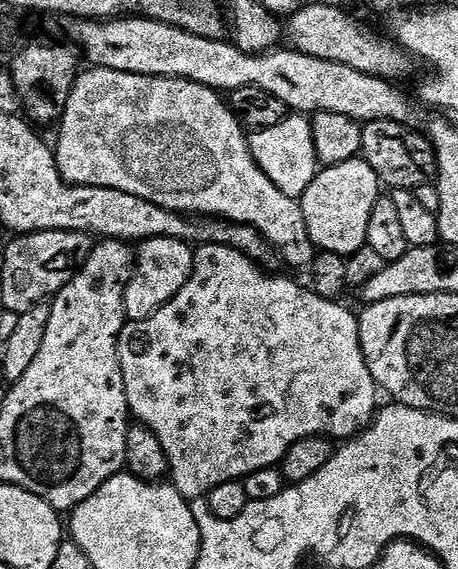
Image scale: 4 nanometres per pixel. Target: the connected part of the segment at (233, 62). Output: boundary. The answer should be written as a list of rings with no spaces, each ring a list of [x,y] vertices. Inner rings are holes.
[[[106,18],[100,20],[75,19],[75,45],[80,44],[83,57],[90,59],[91,65],[120,70],[128,74],[141,76],[168,76],[173,80],[191,80],[217,90],[222,94],[235,92],[244,86],[256,86],[276,94],[284,102],[286,108],[294,114],[313,114],[316,112],[331,112],[344,114],[344,118],[352,118],[362,124],[373,120],[395,120],[401,124],[410,124],[410,100],[401,92],[401,87],[395,86],[389,80],[382,80],[372,74],[364,74],[360,70],[352,70],[352,66],[340,66],[340,62],[328,62],[324,58],[312,58],[303,52],[293,50],[271,50],[260,52],[253,56],[239,50],[238,45],[225,39],[209,40],[196,34],[188,34],[176,26],[168,26],[164,22],[147,20],[145,18]]]

